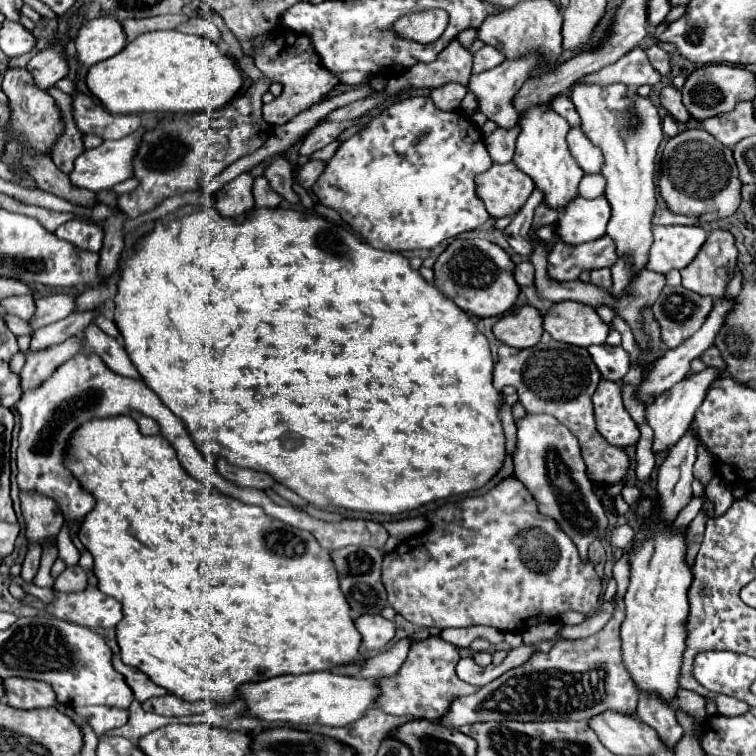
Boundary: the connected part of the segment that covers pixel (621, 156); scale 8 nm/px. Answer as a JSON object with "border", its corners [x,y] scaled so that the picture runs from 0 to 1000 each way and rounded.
{"border":[[[763,111],[755,119],[755,132],[769,153],[771,175],[798,201],[795,230],[803,238],[800,262],[808,270],[803,310],[813,317],[819,339],[835,336],[840,357],[848,357],[856,347],[856,328],[861,328],[861,288],[869,272],[864,225],[866,201],[877,183],[872,148],[858,130],[845,130],[827,111]]]}

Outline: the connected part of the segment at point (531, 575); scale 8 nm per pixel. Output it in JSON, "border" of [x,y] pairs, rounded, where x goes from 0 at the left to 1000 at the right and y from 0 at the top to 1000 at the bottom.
{"border":[[[681,630],[665,632],[636,656],[589,667],[567,677],[565,688],[567,701],[533,714],[520,730],[507,735],[512,796],[541,823],[557,831],[575,825],[623,825],[652,828],[663,836],[687,836],[716,823],[739,820],[750,807],[766,807],[771,812],[790,807],[795,767],[784,746],[769,743],[758,714],[731,685],[713,677],[708,656]]]}

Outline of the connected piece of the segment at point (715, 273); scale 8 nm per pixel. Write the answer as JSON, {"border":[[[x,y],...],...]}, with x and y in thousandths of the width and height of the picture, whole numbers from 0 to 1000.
{"border":[[[946,304],[938,310],[935,323],[925,331],[925,339],[903,354],[903,378],[925,392],[951,394],[959,392],[959,381],[975,360],[975,328],[972,315],[962,304]]]}

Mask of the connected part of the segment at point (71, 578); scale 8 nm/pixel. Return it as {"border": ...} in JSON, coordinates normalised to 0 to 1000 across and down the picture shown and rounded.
{"border":[[[104,749],[89,751],[70,772],[70,778],[75,783],[86,783],[86,786],[107,783],[107,780],[112,780],[112,775],[115,775],[115,759]]]}

